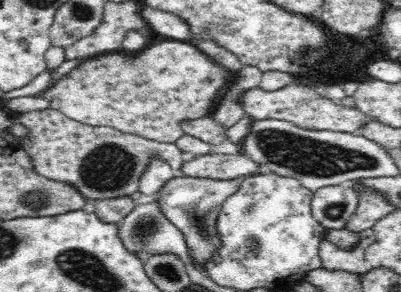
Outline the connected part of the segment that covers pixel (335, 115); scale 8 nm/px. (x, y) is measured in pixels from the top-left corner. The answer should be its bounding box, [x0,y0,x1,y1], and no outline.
[239,84,372,134]

